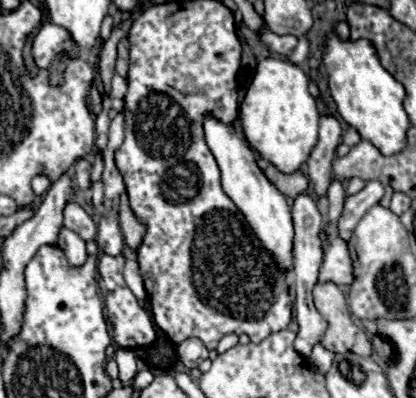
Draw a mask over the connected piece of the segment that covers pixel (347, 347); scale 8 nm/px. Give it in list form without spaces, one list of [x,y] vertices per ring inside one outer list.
[[[332,281],[316,283],[314,301],[318,313],[328,321],[328,329],[322,335],[320,345],[334,353],[352,351],[364,357],[372,353],[370,339],[358,325],[352,323],[344,293],[338,289],[338,285],[334,285]]]

